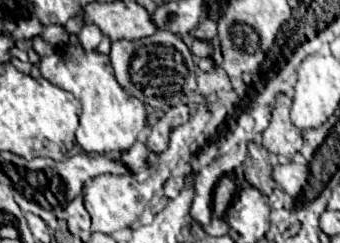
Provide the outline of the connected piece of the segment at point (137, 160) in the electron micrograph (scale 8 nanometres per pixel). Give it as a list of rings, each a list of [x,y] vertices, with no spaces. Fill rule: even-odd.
[[[135,142],[133,148],[129,148],[129,152],[121,152],[121,154],[115,154],[113,158],[121,164],[125,164],[131,172],[139,172],[147,166],[147,156],[149,156],[149,150],[145,148],[145,144],[141,142]]]

